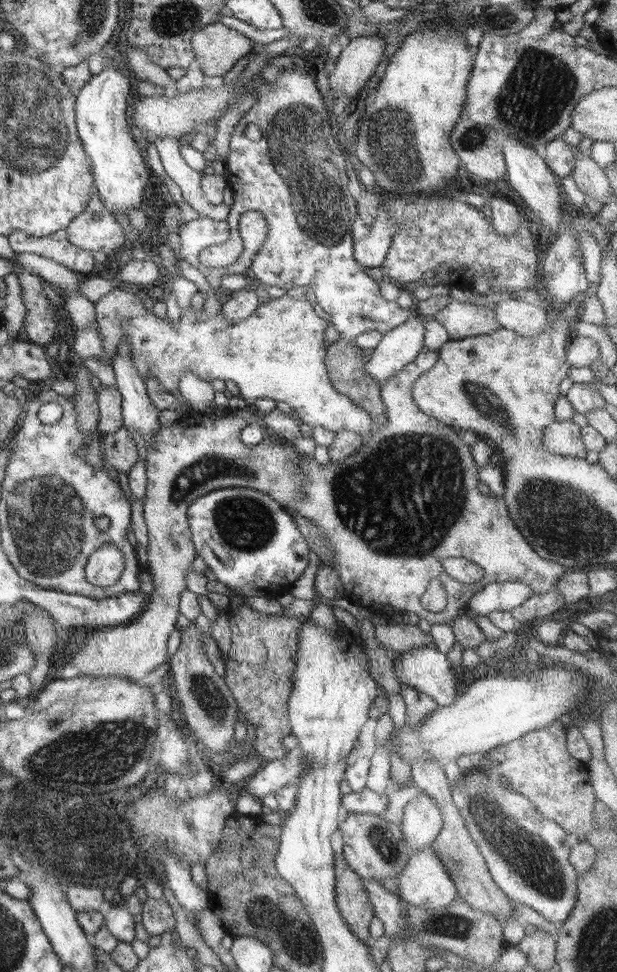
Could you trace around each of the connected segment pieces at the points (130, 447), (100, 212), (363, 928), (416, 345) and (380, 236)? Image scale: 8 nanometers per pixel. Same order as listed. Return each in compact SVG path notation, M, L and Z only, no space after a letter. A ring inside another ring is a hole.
M126 426L106 433L102 448L106 461L119 472L126 474L140 458L134 437L128 432Z
M92 182L92 194L88 208L79 214L65 228L68 242L91 253L104 252L109 257L124 244L126 237L123 226L118 223L114 213L106 208L98 195L96 184Z
M336 854L335 899L348 928L366 944L372 943L369 926L375 916L374 907L363 880L342 854Z
M412 314L410 318L406 319L406 322L403 322L400 326L389 330L384 333L382 340L379 342L379 345L372 350L372 354L368 356L368 360L365 362L363 369L369 376L377 380L377 384L380 384L379 390L381 390L381 385L387 381L387 378L394 376L397 372L400 372L408 363L411 363L415 360L416 355L424 348L424 325L423 322L426 317L419 314Z
M384 213L372 222L369 233L353 244L353 257L358 264L368 268L381 266L397 229L396 221Z

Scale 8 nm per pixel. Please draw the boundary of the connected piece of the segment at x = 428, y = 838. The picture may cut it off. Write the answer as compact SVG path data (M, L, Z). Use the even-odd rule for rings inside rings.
M424 791L404 807L401 829L412 850L420 845L432 846L444 824L436 801Z

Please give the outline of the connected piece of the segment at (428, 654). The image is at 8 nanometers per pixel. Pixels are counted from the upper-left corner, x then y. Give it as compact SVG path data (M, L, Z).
M423 646L410 652L400 653L393 659L392 670L400 684L404 682L404 684L416 687L416 690L433 698L439 706L450 706L461 692L454 666L448 661L446 654L434 646Z

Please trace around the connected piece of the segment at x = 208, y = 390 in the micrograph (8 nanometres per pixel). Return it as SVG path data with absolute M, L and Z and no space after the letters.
M184 372L178 389L193 412L204 413L214 399L214 389L209 381L198 378L192 372Z

